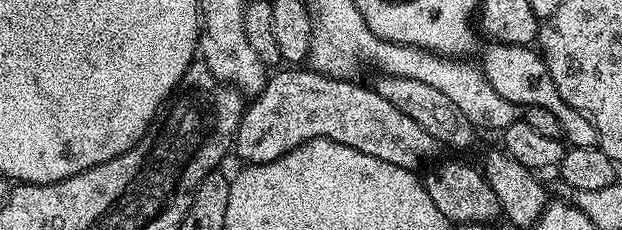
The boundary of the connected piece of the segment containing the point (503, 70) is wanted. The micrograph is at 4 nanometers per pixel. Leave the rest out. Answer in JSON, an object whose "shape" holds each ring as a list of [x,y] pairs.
{"shape":[[[495,43],[491,48],[494,49],[486,56],[484,71],[492,84],[496,86],[498,94],[508,98],[508,102],[512,102],[515,106],[536,105],[552,110],[562,123],[564,140],[569,147],[588,146],[592,148],[597,145],[598,135],[592,122],[588,122],[585,114],[572,110],[572,106],[568,106],[564,102],[564,98],[560,98],[560,90],[556,90],[556,82],[552,82],[545,60],[533,47]]]}

